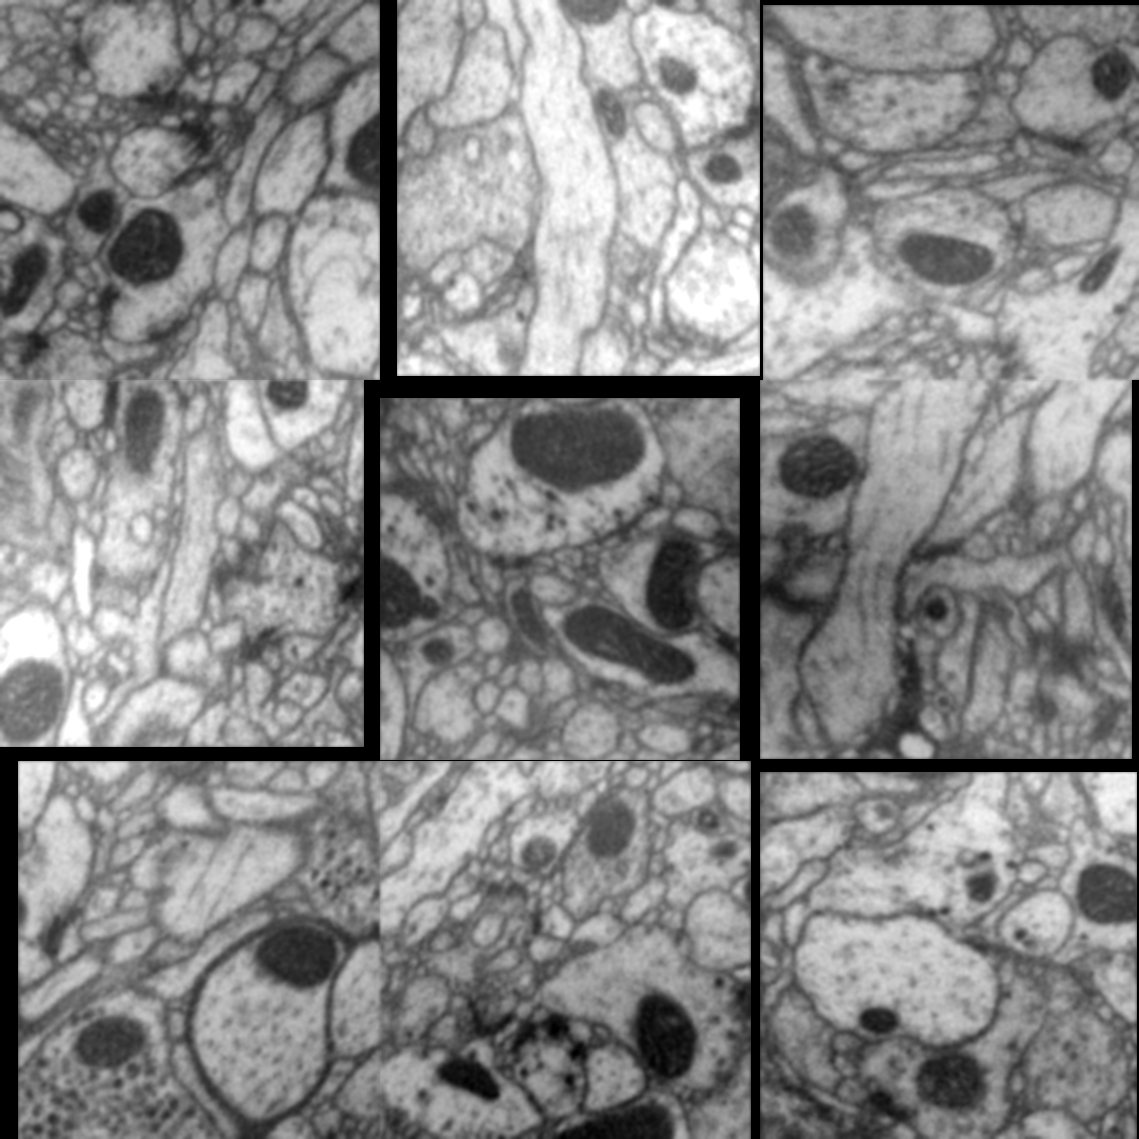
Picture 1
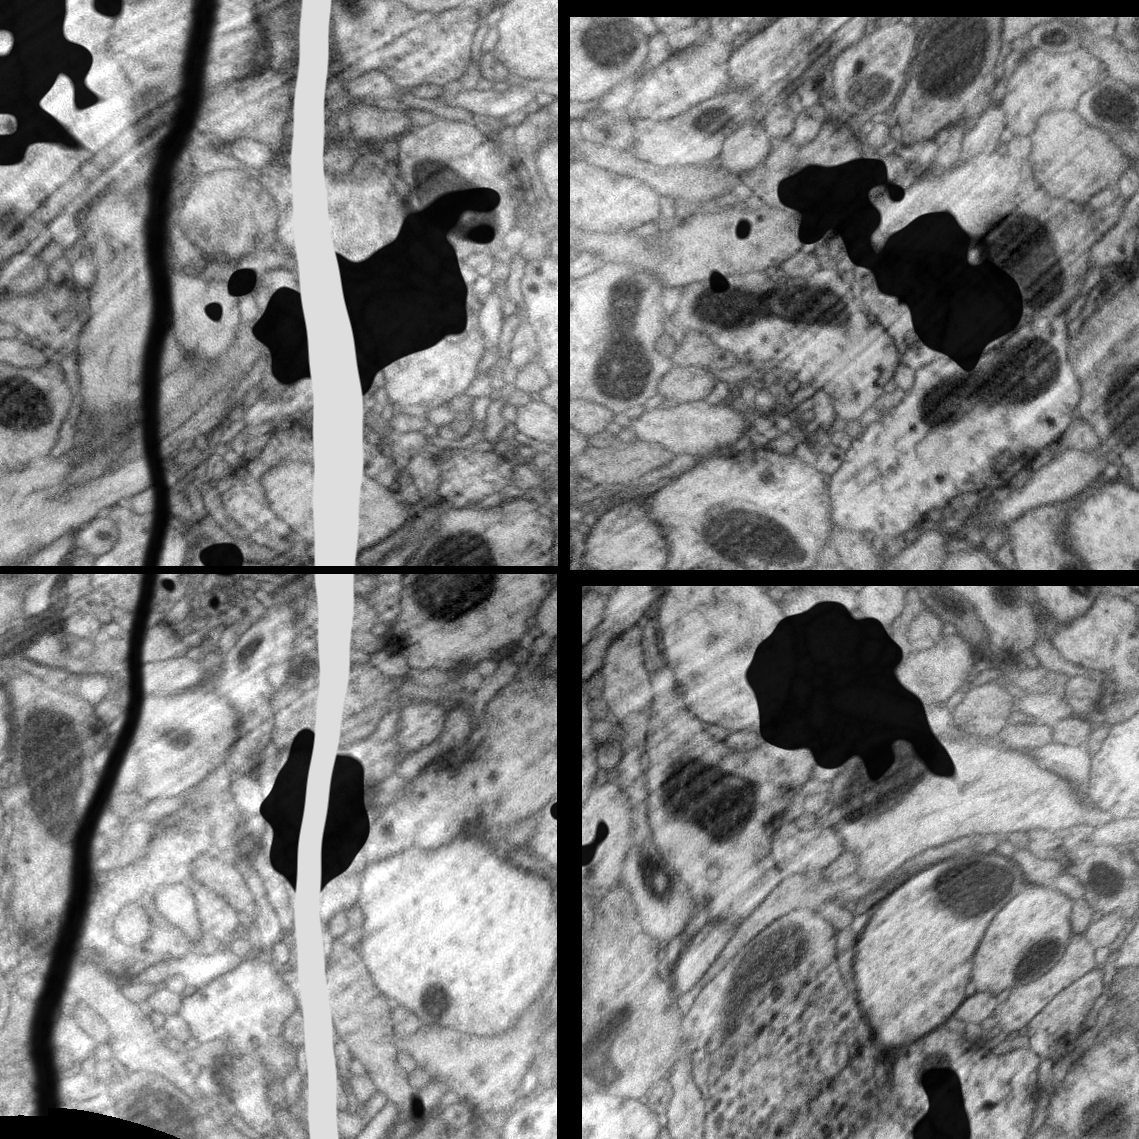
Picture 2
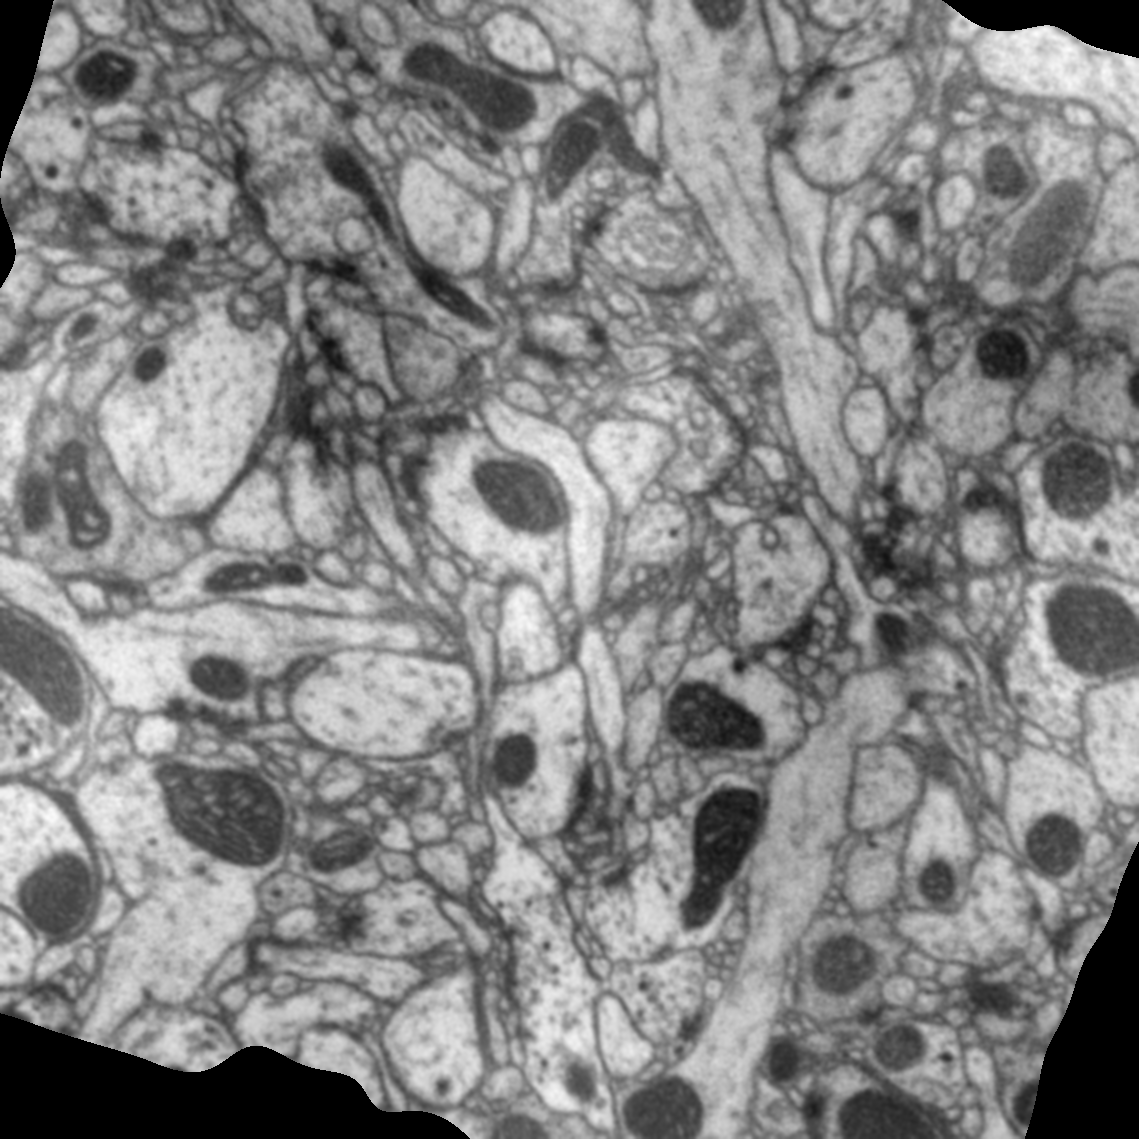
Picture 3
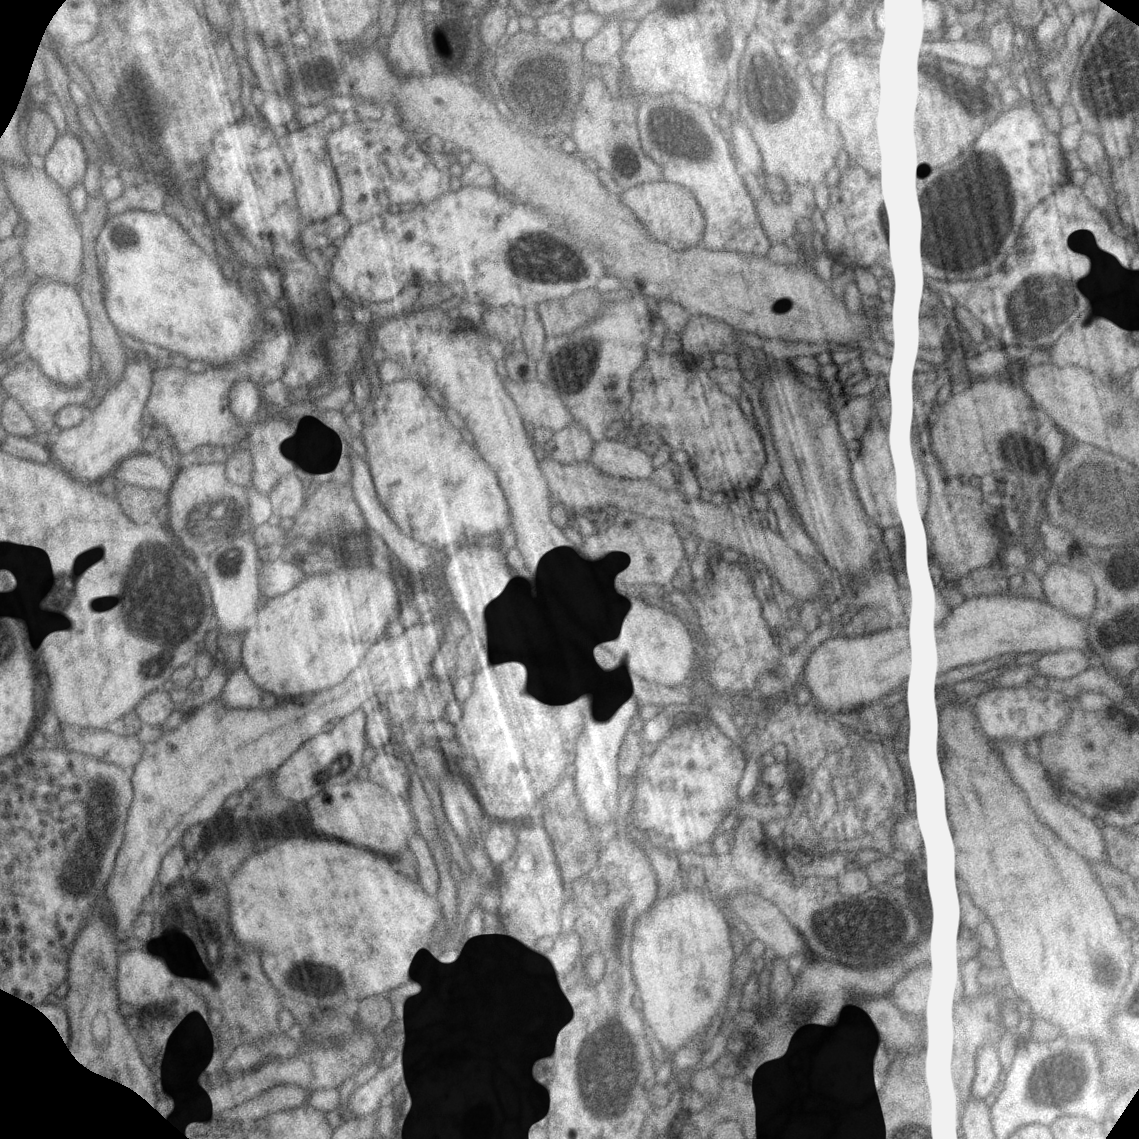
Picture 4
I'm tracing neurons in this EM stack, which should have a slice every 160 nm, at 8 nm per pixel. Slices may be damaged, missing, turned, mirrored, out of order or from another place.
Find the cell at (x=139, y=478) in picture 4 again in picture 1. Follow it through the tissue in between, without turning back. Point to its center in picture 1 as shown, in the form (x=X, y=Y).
(x=669, y=739)

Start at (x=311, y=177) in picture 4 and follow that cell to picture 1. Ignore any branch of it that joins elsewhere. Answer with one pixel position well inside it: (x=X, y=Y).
(x=613, y=1076)

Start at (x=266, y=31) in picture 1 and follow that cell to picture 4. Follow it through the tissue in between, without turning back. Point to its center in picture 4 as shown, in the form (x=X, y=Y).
(x=571, y=445)

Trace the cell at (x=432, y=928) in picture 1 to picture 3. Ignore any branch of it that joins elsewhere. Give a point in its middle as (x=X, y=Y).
(x=992, y=926)

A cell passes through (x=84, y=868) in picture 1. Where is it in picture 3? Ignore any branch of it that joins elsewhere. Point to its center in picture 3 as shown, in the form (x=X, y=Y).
(x=205, y=663)

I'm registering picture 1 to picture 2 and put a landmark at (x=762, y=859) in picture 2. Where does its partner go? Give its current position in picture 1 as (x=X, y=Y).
(x=55, y=960)

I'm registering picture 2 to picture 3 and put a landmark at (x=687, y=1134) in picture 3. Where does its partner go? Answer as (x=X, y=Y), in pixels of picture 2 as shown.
(x=1018, y=224)

